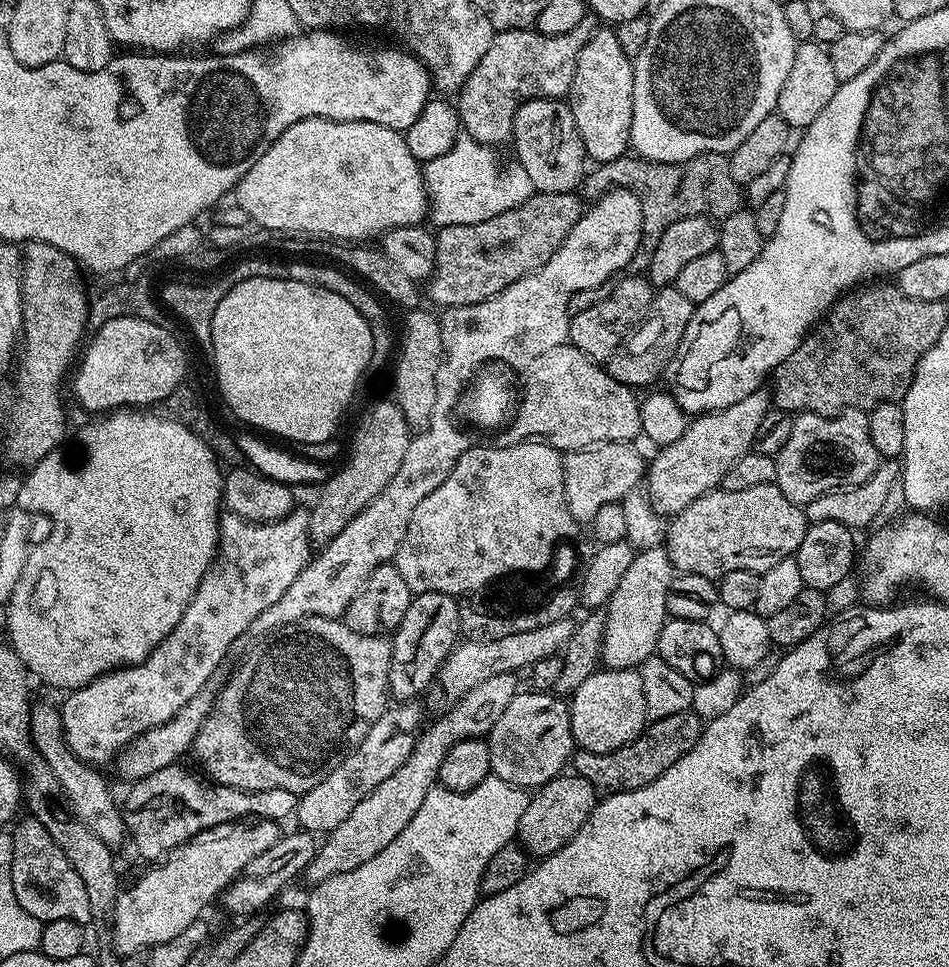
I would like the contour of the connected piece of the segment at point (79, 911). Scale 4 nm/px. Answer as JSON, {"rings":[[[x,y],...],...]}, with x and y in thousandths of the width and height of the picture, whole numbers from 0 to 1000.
{"rings":[[[33,846],[23,848],[11,860],[14,869],[14,916],[20,937],[43,953],[77,951],[92,957],[97,951],[95,928],[91,925],[91,916],[86,916],[86,908],[82,908],[82,900],[74,896],[74,887],[70,887],[70,883],[61,879],[57,867],[48,862],[48,854],[44,854],[44,850]]]}

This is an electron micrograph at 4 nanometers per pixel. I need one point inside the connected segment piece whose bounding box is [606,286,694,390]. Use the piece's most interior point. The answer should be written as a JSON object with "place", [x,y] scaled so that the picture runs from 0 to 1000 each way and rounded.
{"place":[679,367]}

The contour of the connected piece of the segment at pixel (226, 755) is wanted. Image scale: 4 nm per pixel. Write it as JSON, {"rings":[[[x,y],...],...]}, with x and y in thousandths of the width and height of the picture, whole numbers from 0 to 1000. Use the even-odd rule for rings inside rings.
{"rings":[[[322,638],[320,641],[310,643],[308,646],[297,647],[292,651],[282,655],[277,660],[270,662],[271,666],[262,672],[257,678],[257,684],[250,689],[244,695],[244,700],[236,707],[236,713],[227,717],[227,724],[224,726],[223,733],[220,736],[220,740],[213,747],[212,754],[209,755],[207,765],[203,767],[201,777],[207,780],[207,786],[216,794],[218,806],[220,808],[237,811],[243,815],[250,815],[256,819],[279,819],[280,817],[306,817],[313,821],[319,821],[328,817],[331,813],[335,813],[335,809],[341,807],[344,800],[348,800],[348,796],[352,796],[352,792],[356,792],[356,788],[360,788],[360,784],[368,782],[370,778],[375,775],[376,771],[381,767],[381,763],[386,763],[386,759],[390,755],[390,751],[394,751],[394,747],[398,747],[398,743],[403,743],[403,738],[410,731],[411,728],[411,717],[409,714],[409,694],[411,693],[411,680],[413,679],[413,663],[408,657],[401,656],[398,658],[383,658],[377,656],[373,651],[369,651],[369,647],[362,645],[361,640],[350,640],[348,638]]]}

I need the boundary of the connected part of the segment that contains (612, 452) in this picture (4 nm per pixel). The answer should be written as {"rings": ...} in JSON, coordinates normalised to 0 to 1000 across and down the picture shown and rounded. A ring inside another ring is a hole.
{"rings":[[[638,457],[625,463],[593,468],[594,510],[596,523],[609,540],[623,540],[634,523],[652,521],[658,513],[671,508],[670,501],[680,495],[681,472],[670,464],[666,457]]]}

